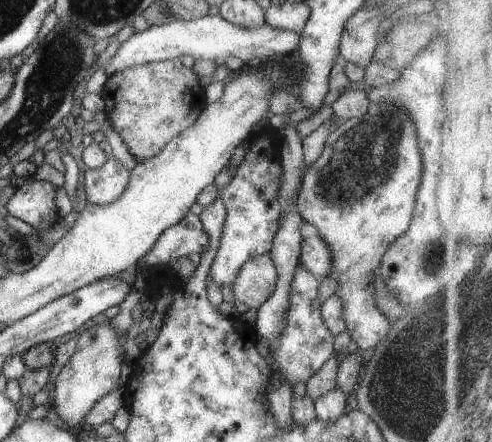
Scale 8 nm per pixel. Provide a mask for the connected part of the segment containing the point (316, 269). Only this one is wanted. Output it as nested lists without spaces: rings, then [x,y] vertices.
[[[318,235],[301,239],[298,260],[304,270],[319,278],[328,275],[332,264],[330,250]]]

